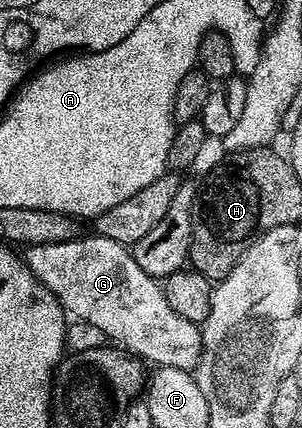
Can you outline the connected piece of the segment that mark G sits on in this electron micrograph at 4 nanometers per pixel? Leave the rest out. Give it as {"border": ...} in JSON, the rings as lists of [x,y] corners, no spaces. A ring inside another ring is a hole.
{"border":[[[82,234],[68,242],[29,245],[24,252],[26,265],[73,319],[75,316],[91,324],[119,349],[143,362],[151,360],[158,368],[193,369],[202,353],[201,327],[172,307],[167,289],[136,266],[136,258],[127,245],[89,235]]]}

